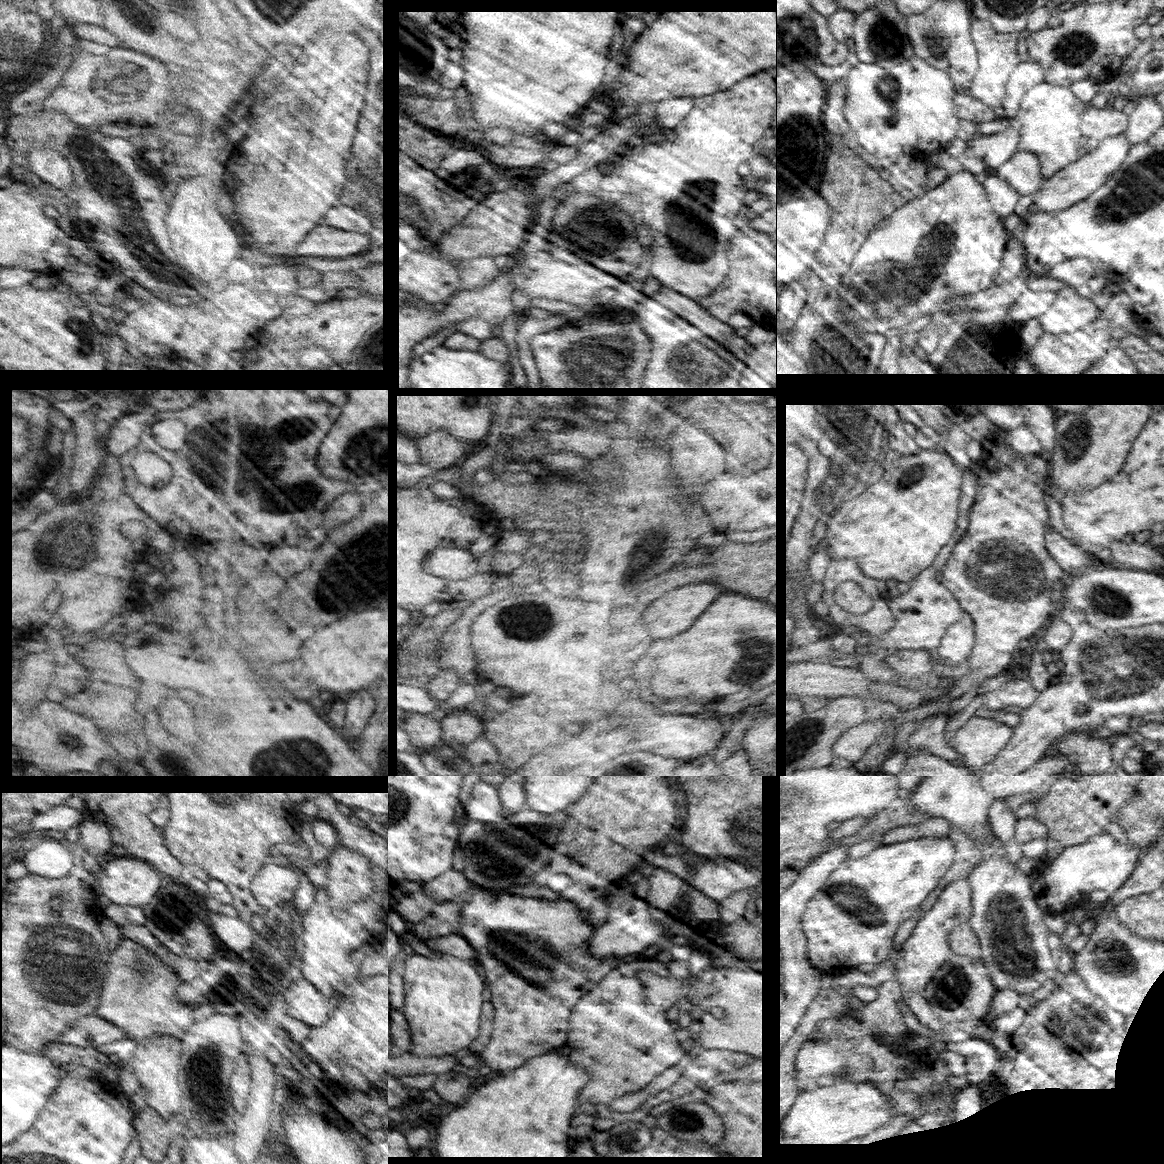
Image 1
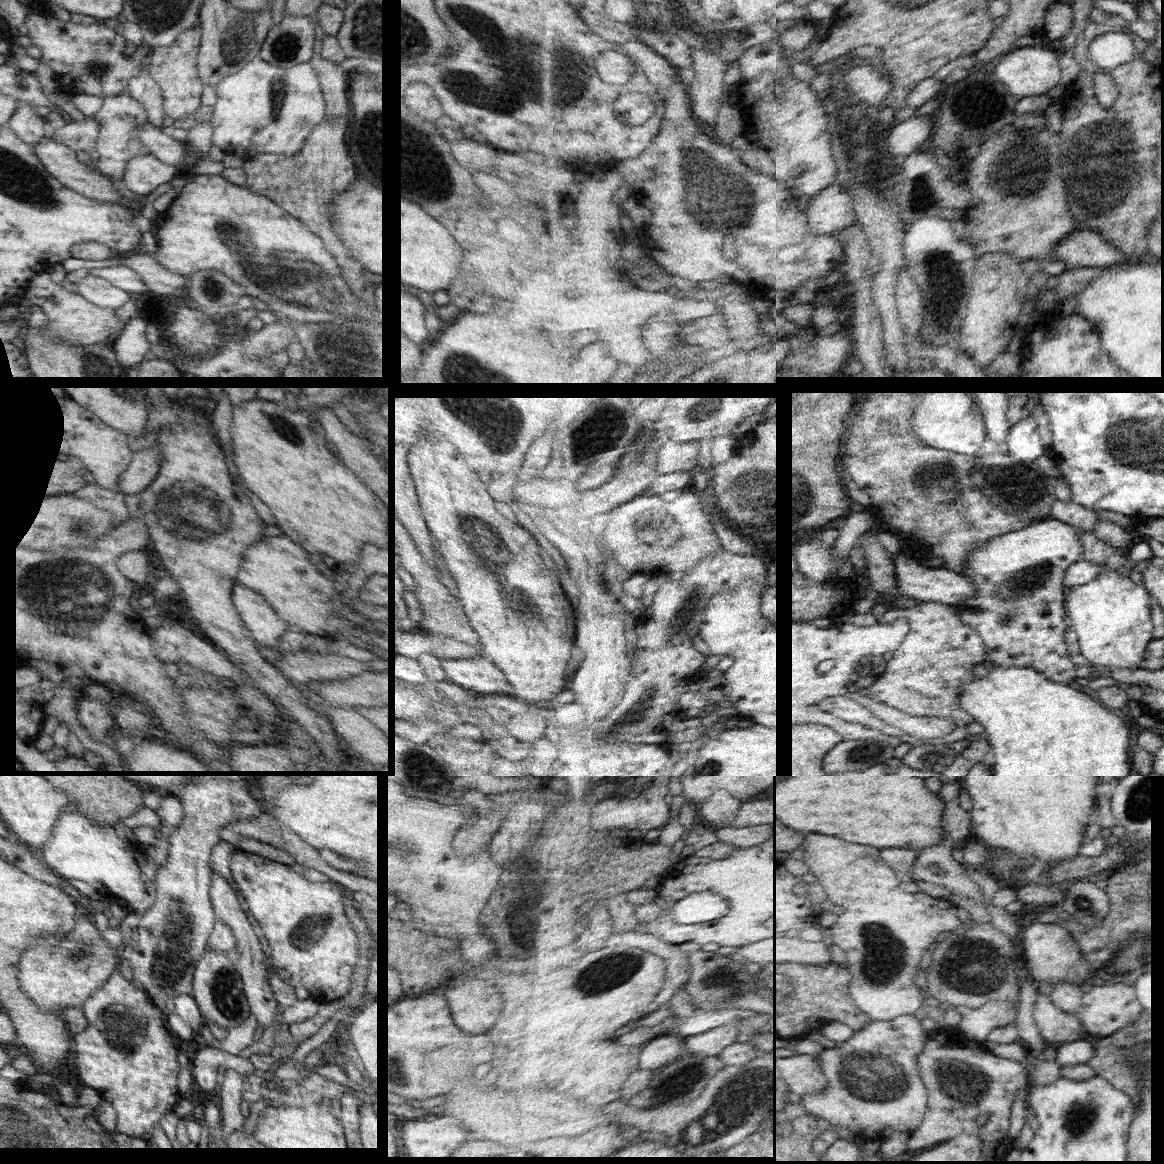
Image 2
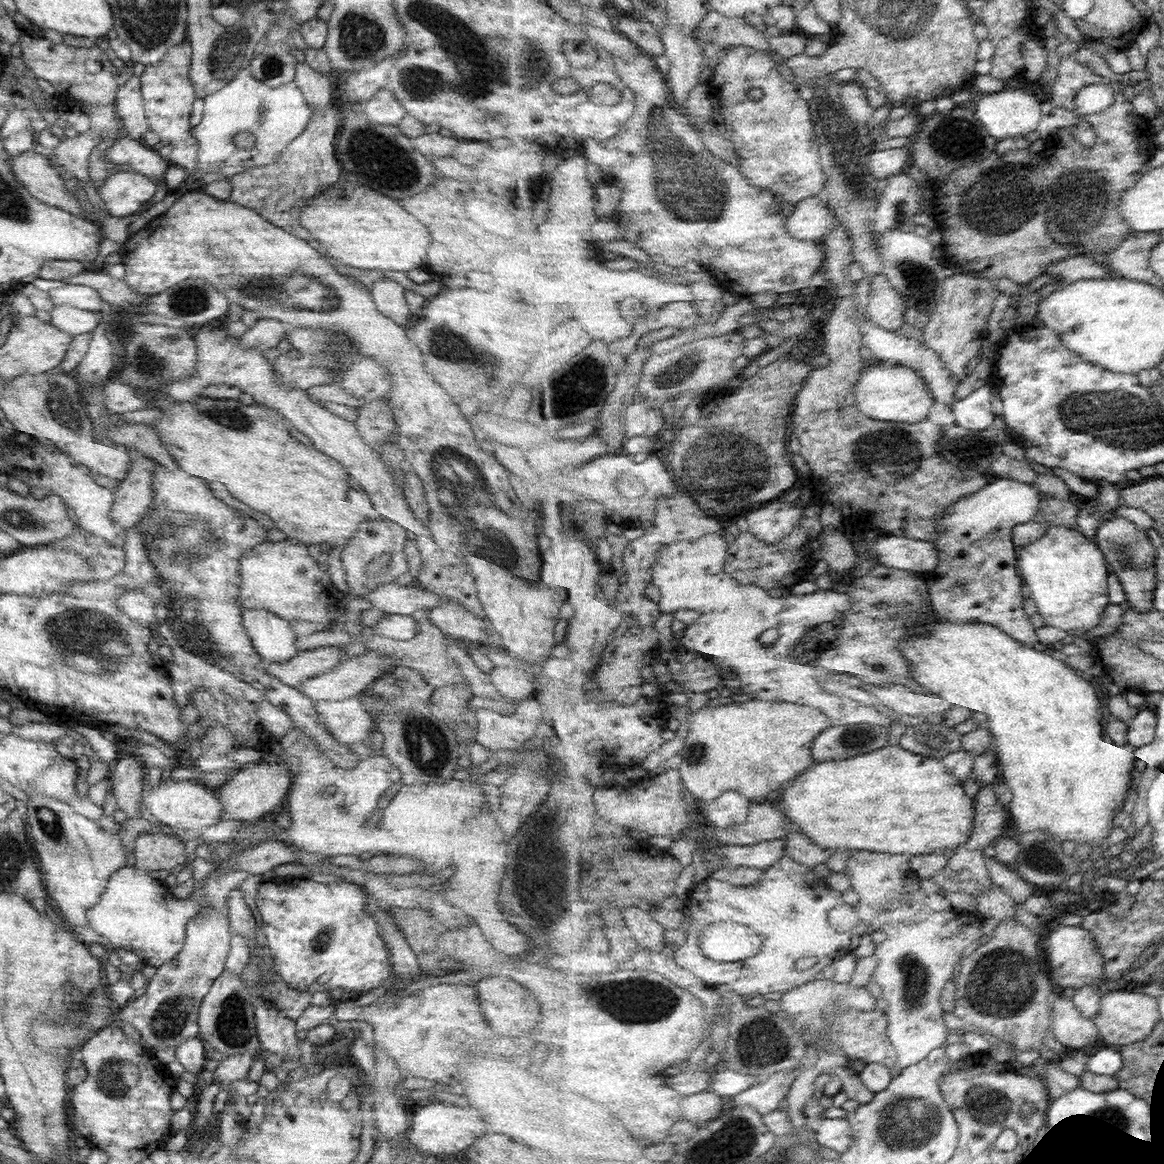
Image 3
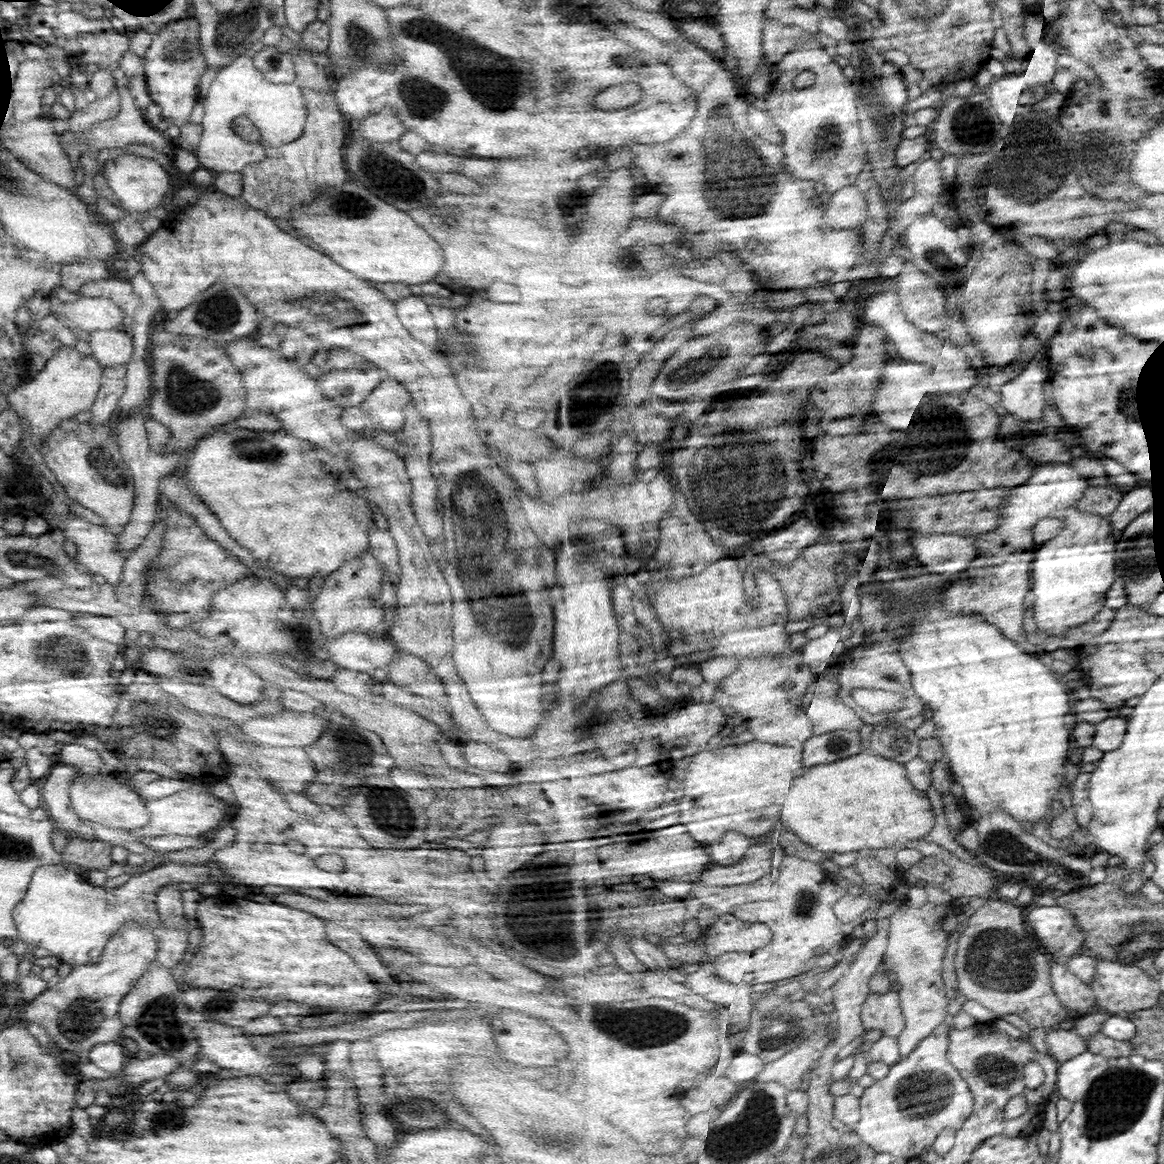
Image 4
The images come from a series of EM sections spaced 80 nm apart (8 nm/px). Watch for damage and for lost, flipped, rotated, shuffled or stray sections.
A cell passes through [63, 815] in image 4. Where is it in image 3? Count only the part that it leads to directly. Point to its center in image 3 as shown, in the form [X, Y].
[127, 776]

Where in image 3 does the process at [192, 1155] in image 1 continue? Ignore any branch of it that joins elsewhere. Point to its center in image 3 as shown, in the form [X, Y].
[888, 393]

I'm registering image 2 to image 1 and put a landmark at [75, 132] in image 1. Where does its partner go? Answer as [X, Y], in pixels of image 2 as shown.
[702, 579]

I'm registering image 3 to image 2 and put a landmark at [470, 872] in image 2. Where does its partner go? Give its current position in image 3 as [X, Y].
[479, 851]

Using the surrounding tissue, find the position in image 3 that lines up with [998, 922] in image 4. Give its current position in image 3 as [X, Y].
[1009, 942]

